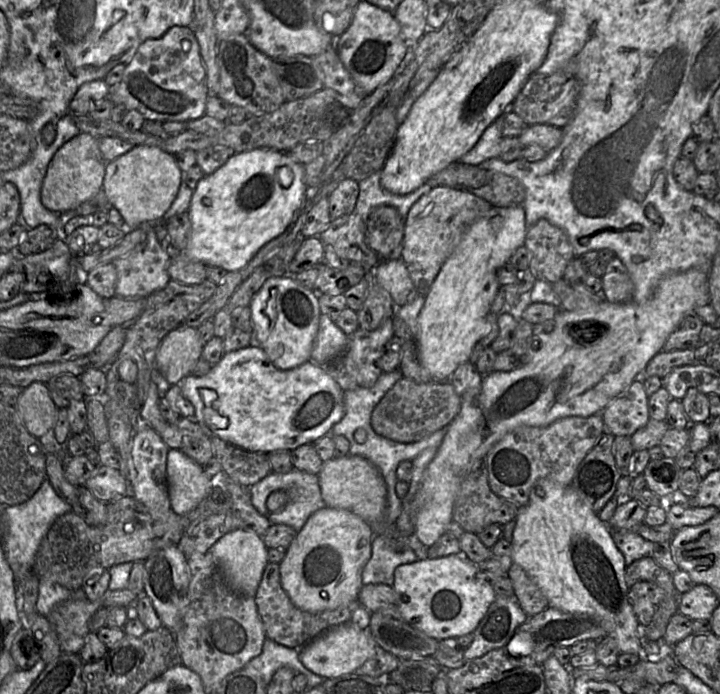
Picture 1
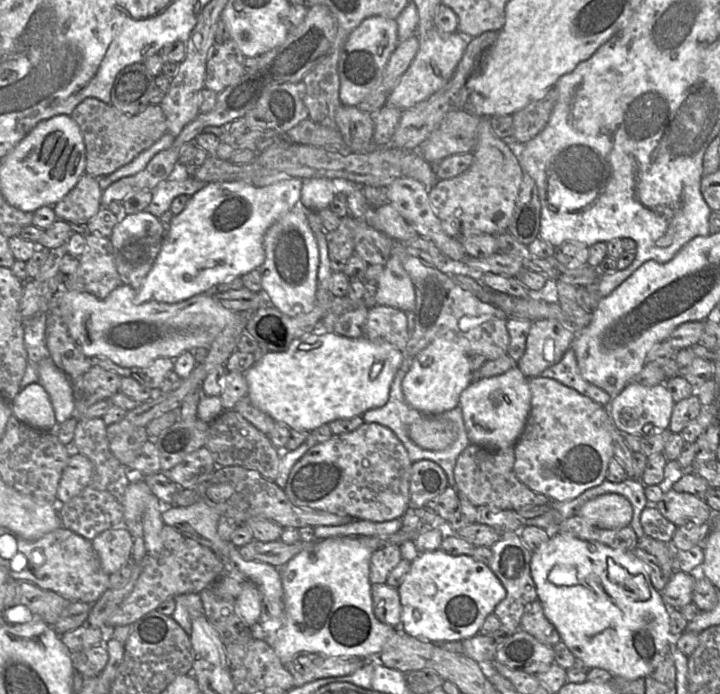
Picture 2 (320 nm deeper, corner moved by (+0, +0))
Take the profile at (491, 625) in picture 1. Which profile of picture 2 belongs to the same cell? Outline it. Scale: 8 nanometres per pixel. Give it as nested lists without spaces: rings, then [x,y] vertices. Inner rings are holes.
[[[507,532],[491,547],[492,558],[489,568],[501,581],[506,597],[495,607],[493,614],[500,620],[501,627],[509,634],[521,629],[521,619],[526,608],[537,599],[534,581],[531,577],[530,563],[532,553],[524,546],[519,532]]]

